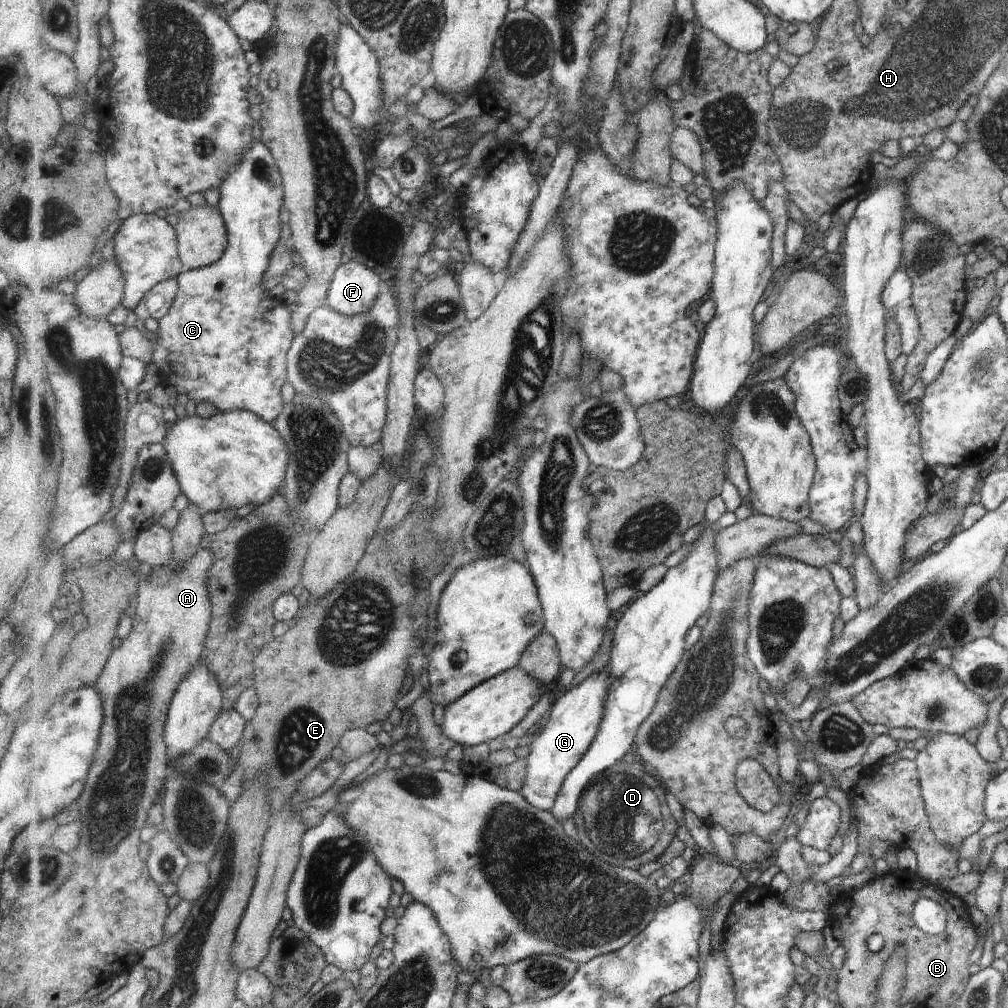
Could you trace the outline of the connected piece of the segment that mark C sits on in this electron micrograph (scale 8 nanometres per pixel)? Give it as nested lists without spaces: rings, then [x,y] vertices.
[[[261,141],[254,142],[252,148],[242,157],[239,168],[226,179],[220,190],[219,210],[223,215],[225,224],[228,226],[228,245],[225,249],[223,258],[211,266],[185,271],[178,276],[178,291],[169,312],[158,321],[158,331],[156,343],[153,340],[152,360],[157,366],[158,374],[167,385],[172,385],[178,393],[185,392],[190,400],[197,404],[211,403],[216,406],[219,412],[229,412],[232,410],[251,411],[272,423],[283,412],[284,403],[281,396],[283,384],[288,382],[288,352],[292,348],[292,340],[295,332],[292,327],[292,314],[279,297],[272,297],[264,285],[264,276],[268,272],[269,265],[272,262],[272,254],[276,250],[281,240],[281,208],[284,207],[284,178],[280,167],[272,150],[265,146]]]

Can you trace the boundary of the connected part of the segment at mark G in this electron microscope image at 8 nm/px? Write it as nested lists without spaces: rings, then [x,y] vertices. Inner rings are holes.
[[[607,665],[600,671],[595,671],[581,684],[554,698],[540,735],[529,745],[529,755],[525,758],[528,762],[528,773],[520,793],[533,806],[551,811],[556,805],[556,798],[568,774],[580,764],[600,732],[613,684],[612,666]]]

